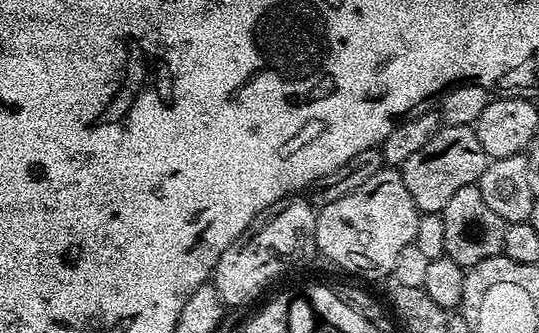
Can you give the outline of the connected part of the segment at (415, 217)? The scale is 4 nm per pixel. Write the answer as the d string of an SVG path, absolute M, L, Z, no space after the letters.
M384 167L357 191L322 206L317 213L317 250L335 265L359 277L383 277L394 274L397 258L404 247L415 244L420 211L405 187L402 172Z

